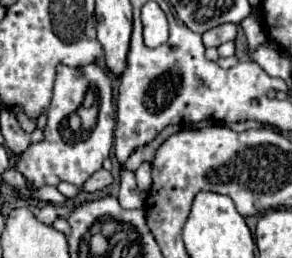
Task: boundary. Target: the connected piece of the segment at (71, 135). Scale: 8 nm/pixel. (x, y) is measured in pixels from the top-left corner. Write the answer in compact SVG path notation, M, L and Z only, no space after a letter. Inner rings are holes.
M60 65L56 83L54 83L54 97L52 105L48 109L48 123L44 129L44 141L32 143L20 157L16 157L18 171L32 179L36 187L42 185L58 185L60 181L74 183L82 187L92 173L102 169L104 159L110 155L114 141L114 107L112 107L112 77L106 69L100 69L98 65L88 65L84 69L70 69ZM88 89L96 89L100 95L100 115L98 123L92 133L78 137L76 131L68 127L68 117L76 113L76 109L82 105L84 95Z

